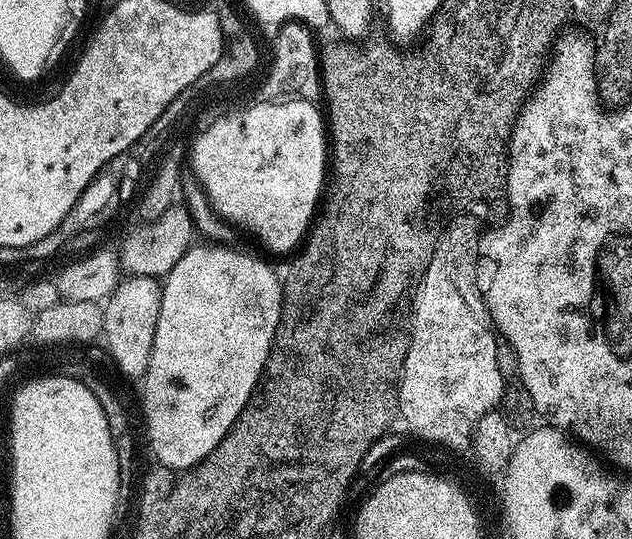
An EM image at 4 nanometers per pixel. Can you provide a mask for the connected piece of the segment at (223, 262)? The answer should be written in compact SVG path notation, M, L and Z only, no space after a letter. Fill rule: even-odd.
M198 243L193 247L186 250L186 253L180 259L180 263L176 263L176 267L172 267L172 271L167 273L164 280L161 282L162 287L162 302L160 303L160 315L158 316L158 322L156 323L156 335L154 336L154 342L152 343L152 351L150 352L150 362L146 368L146 376L140 382L140 388L146 396L141 396L141 404L146 406L146 418L145 422L151 426L151 436L153 436L154 448L158 452L158 456L162 458L162 461L169 462L170 465L188 465L191 461L198 460L198 457L202 457L206 450L210 449L211 446L216 447L218 444L218 438L225 432L227 425L230 425L230 421L234 420L234 414L244 411L244 407L250 404L250 397L254 393L255 389L258 388L262 380L262 372L266 366L266 360L270 354L270 348L274 342L274 333L278 329L280 323L280 315L282 314L282 282L279 274L274 274L264 262L258 257L253 257L250 253L241 253L238 247L227 247L224 245L215 245L213 243Z

